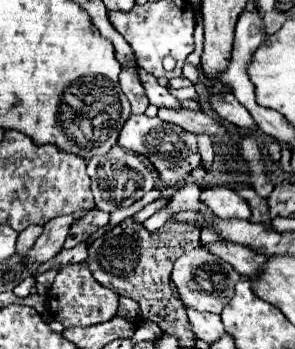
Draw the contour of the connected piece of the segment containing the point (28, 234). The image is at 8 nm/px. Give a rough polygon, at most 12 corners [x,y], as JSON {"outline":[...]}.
{"outline":[[42,226],[22,230],[16,252],[26,254],[42,234]]}

